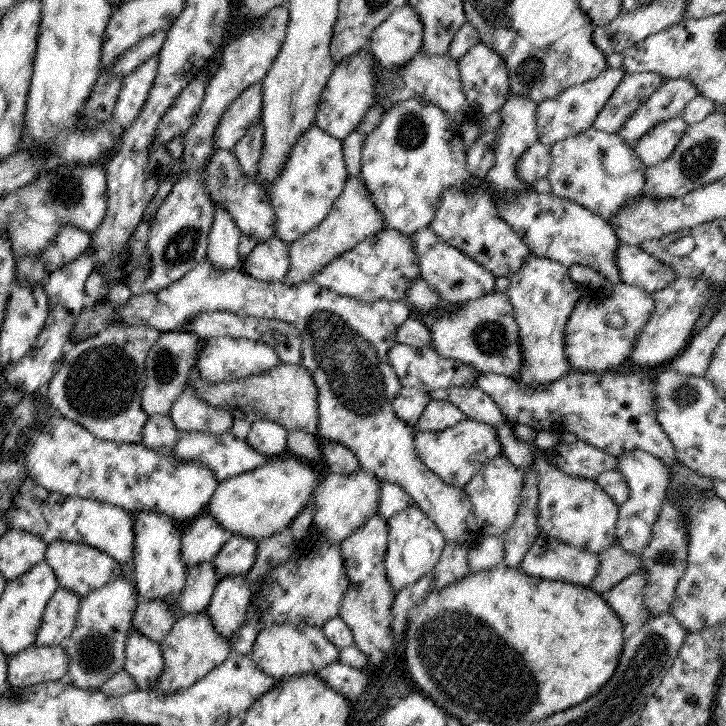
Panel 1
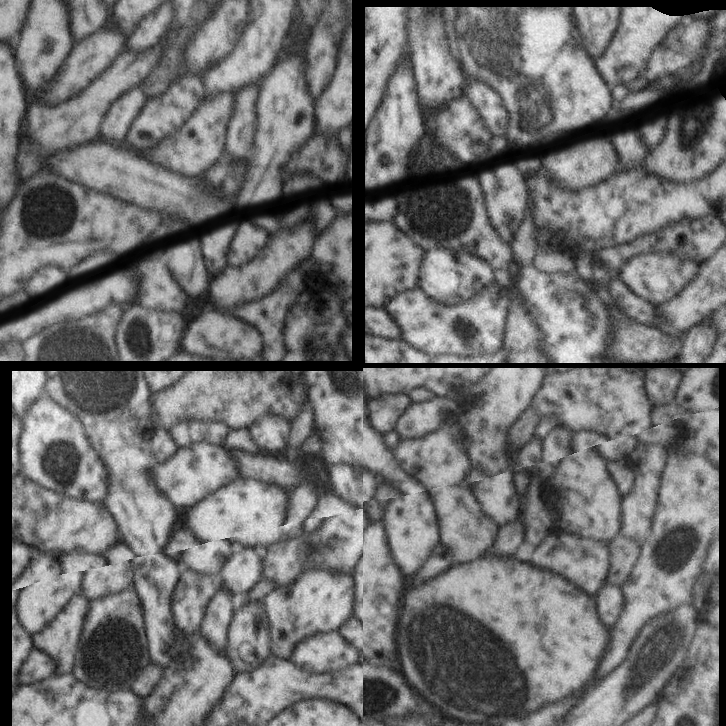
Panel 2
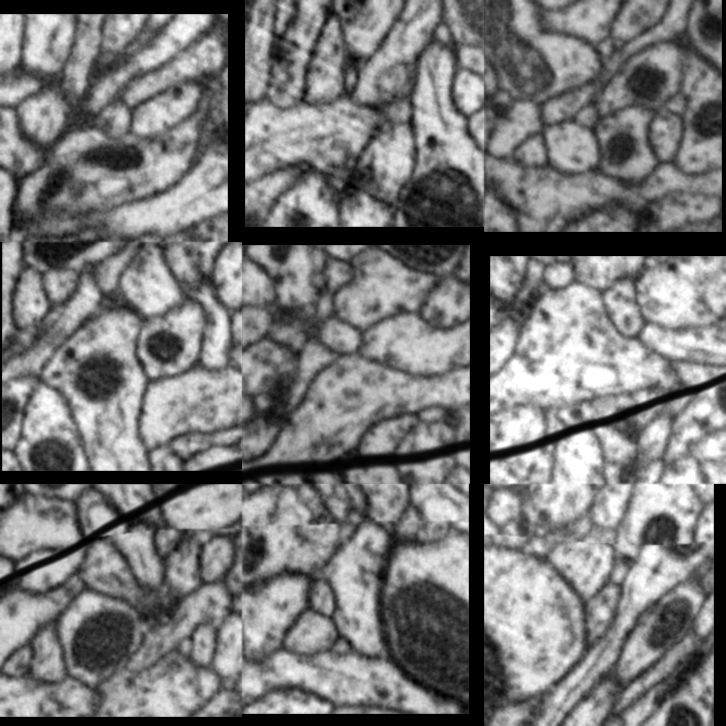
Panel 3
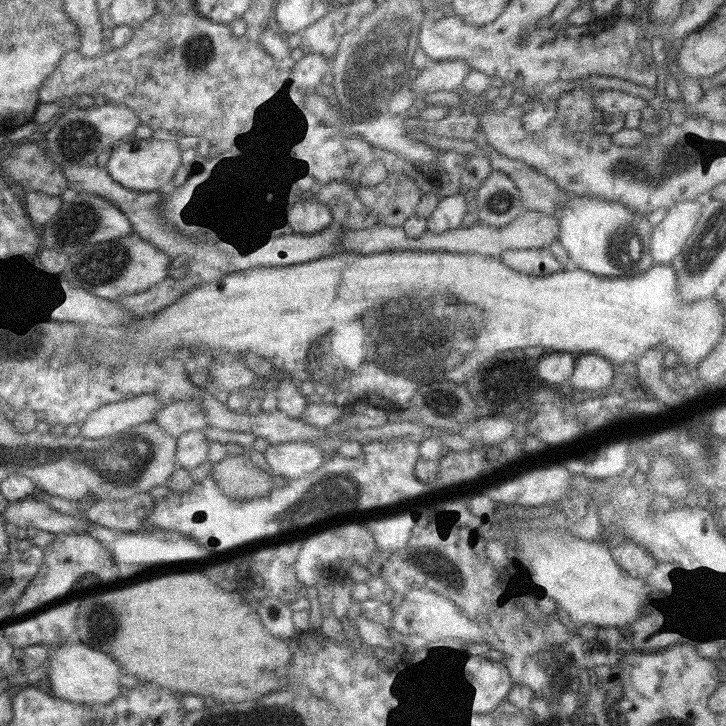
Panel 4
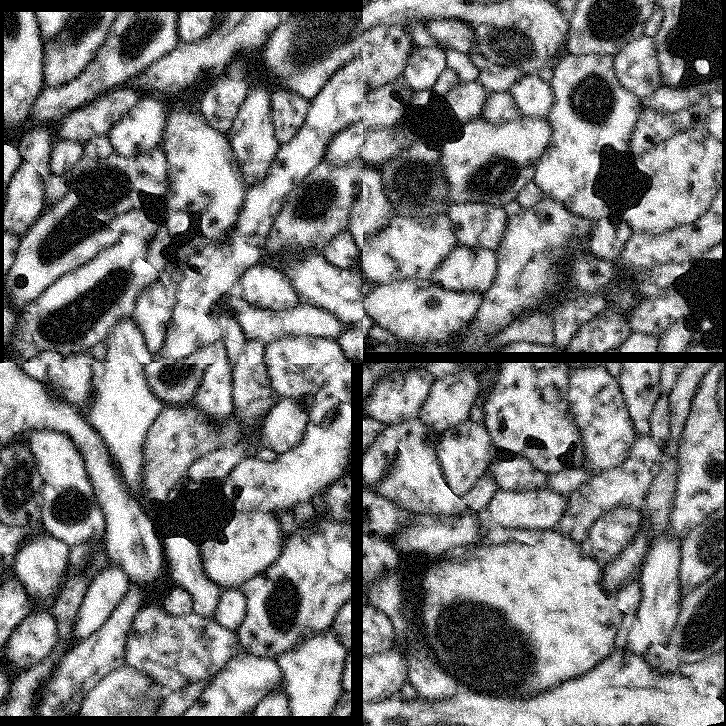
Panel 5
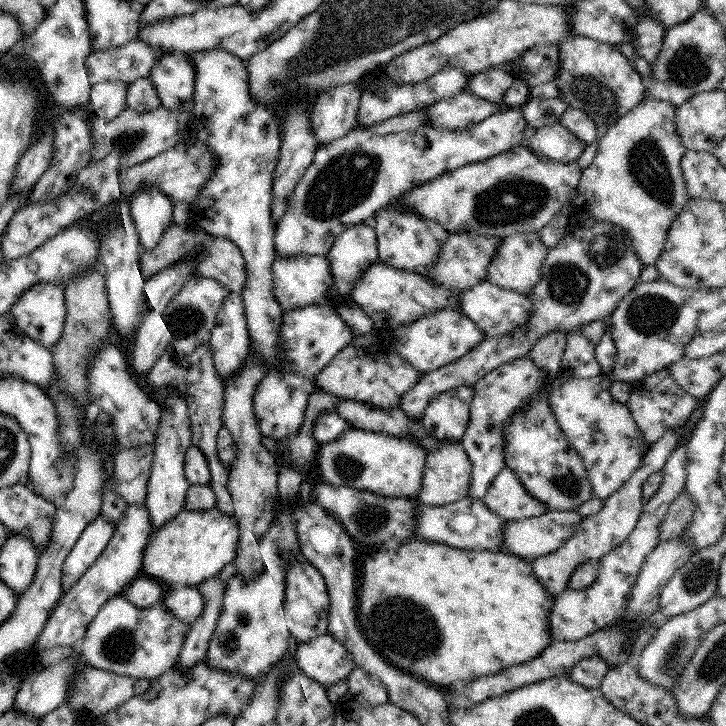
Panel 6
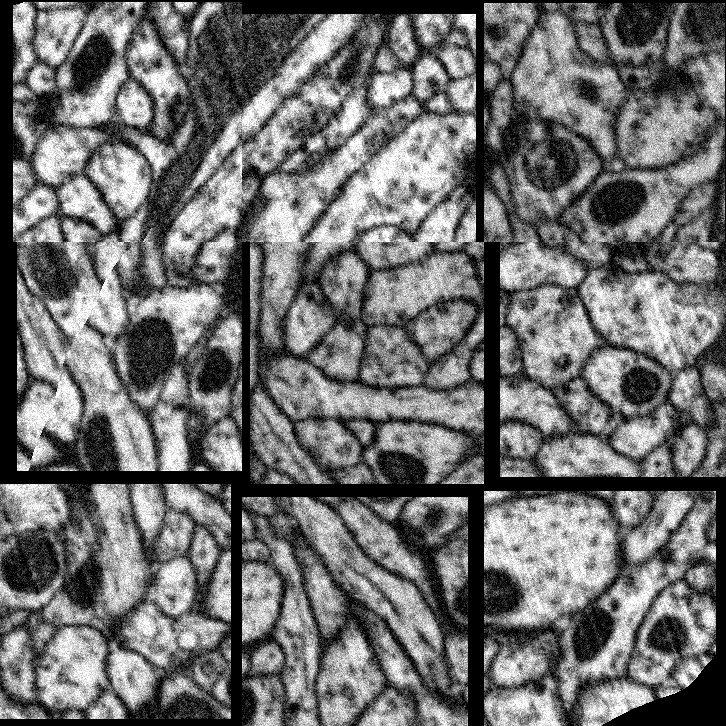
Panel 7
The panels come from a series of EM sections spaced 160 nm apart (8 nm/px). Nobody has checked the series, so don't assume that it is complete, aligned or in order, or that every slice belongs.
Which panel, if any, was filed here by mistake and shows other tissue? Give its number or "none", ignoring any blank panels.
4

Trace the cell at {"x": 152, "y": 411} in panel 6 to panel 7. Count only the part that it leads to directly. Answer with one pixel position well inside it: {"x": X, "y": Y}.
{"x": 183, "y": 496}

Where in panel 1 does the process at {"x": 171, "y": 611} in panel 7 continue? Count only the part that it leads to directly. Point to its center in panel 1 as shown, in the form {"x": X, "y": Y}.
{"x": 16, "y": 620}

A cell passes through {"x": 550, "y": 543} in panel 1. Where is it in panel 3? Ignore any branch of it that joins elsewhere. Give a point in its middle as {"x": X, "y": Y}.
{"x": 586, "y": 561}

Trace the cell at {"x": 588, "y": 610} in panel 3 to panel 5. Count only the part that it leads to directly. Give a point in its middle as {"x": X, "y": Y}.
{"x": 628, "y": 600}

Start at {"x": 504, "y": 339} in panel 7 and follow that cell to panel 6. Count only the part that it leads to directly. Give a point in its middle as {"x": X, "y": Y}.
{"x": 447, "y": 417}

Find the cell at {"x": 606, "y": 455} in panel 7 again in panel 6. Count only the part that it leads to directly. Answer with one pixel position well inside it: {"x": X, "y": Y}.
{"x": 467, "y": 524}

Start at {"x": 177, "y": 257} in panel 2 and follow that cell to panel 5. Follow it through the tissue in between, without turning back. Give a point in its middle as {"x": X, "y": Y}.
{"x": 215, "y": 398}

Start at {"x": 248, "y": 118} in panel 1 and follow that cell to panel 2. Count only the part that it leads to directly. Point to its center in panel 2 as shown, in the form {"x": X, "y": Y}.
{"x": 194, "y": 147}

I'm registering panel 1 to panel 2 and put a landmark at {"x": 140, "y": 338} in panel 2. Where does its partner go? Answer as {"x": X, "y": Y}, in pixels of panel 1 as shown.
{"x": 169, "y": 354}

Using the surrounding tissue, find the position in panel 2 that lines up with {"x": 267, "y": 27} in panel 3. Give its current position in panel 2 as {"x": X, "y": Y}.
{"x": 262, "y": 54}

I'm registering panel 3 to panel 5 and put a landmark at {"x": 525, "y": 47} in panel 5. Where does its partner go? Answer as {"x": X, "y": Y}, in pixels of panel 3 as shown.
{"x": 569, "y": 93}

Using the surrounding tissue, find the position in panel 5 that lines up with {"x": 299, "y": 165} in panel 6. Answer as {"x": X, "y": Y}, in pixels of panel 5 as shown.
{"x": 267, "y": 196}

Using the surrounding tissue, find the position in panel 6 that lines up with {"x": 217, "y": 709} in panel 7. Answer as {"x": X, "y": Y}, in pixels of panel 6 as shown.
{"x": 92, "y": 655}

